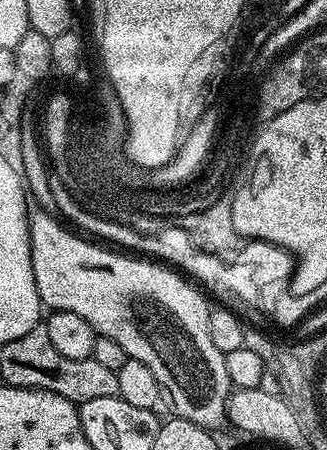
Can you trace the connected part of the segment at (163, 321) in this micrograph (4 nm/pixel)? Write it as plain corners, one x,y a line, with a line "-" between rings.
42,210
35,214
33,211
29,220
32,272
43,307
76,312
76,316
92,324
95,334
116,340
116,344
124,348
127,358
140,360
140,364
144,364
152,371
152,376
156,376
162,397
161,405
167,406
173,417
192,420
192,424
211,432
218,432
222,425
226,426
226,401
230,398
232,387
226,356
220,352
220,348
216,348
208,333
208,316
212,306
211,303
206,303
207,295
179,271
157,260
131,256
129,253
107,248
89,237
79,236
73,229
63,225
53,213

